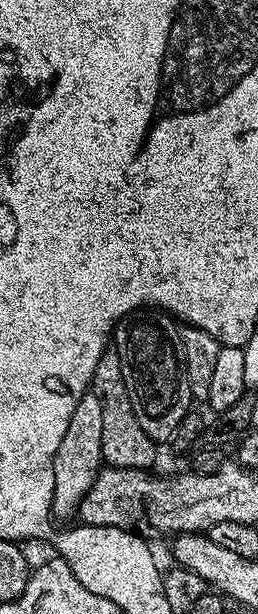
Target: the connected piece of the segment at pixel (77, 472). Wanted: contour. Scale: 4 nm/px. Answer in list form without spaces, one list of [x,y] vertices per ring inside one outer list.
[[[90,390],[85,393],[75,406],[75,414],[71,414],[71,422],[67,422],[67,434],[63,434],[63,442],[59,442],[59,450],[53,459],[55,474],[55,490],[53,491],[53,512],[65,512],[68,508],[76,509],[81,499],[91,490],[97,481],[97,473],[103,467],[103,406],[97,393]]]

